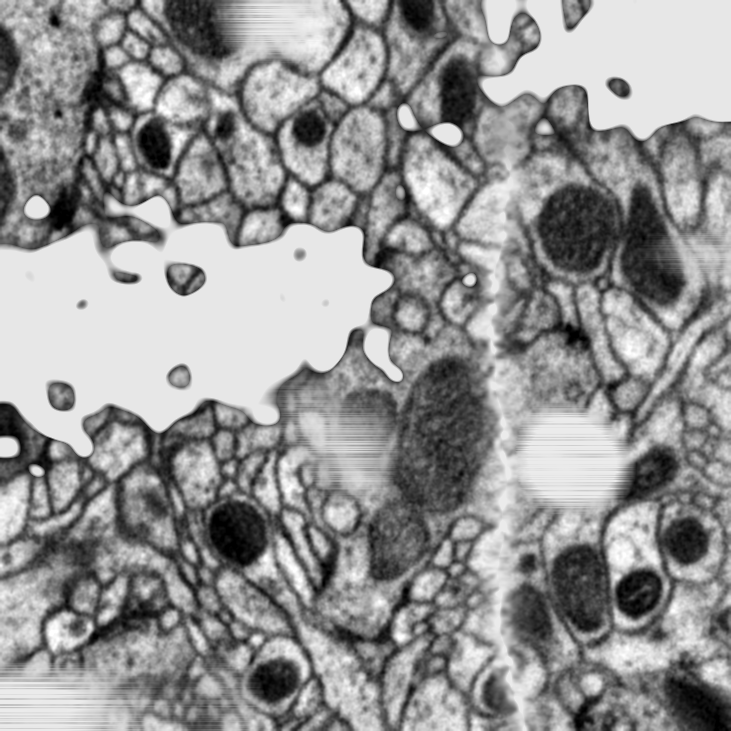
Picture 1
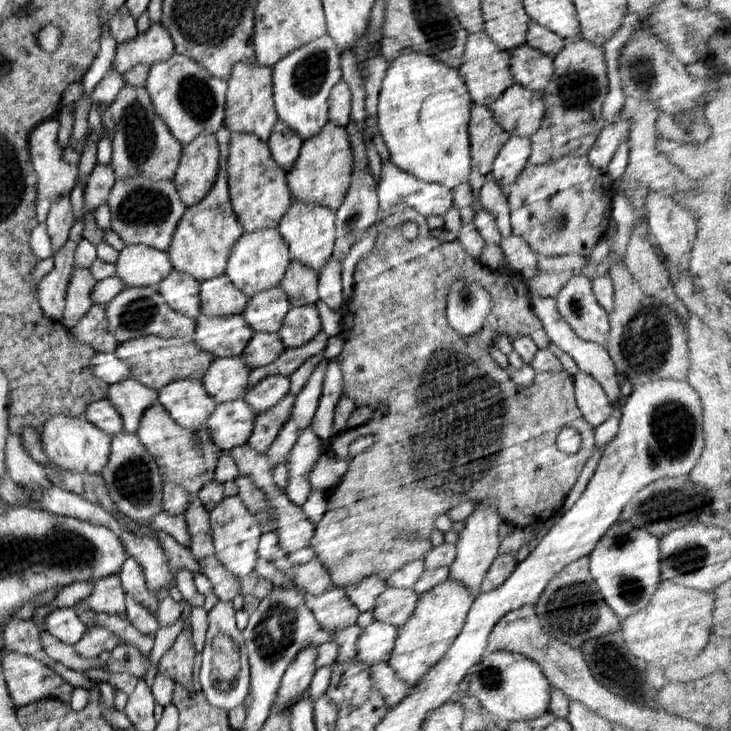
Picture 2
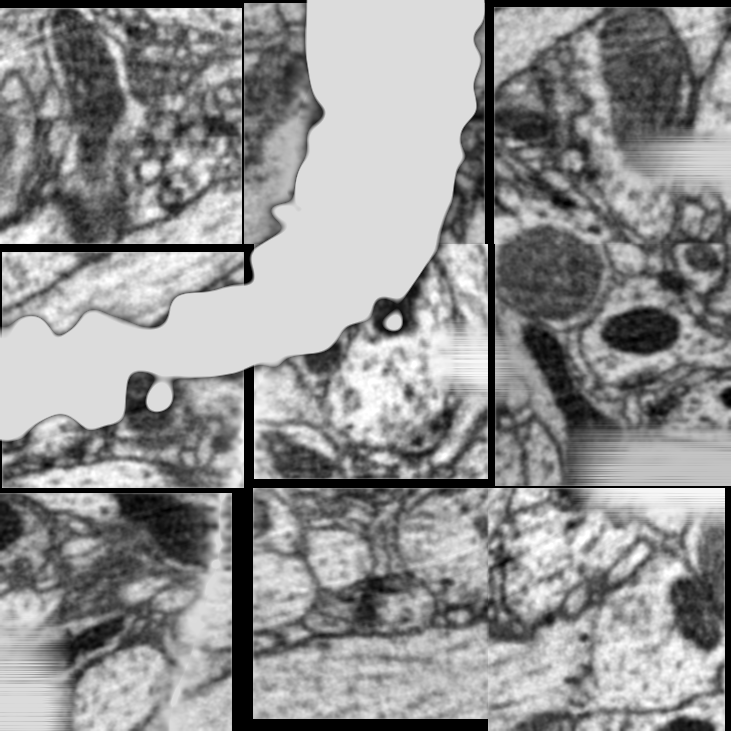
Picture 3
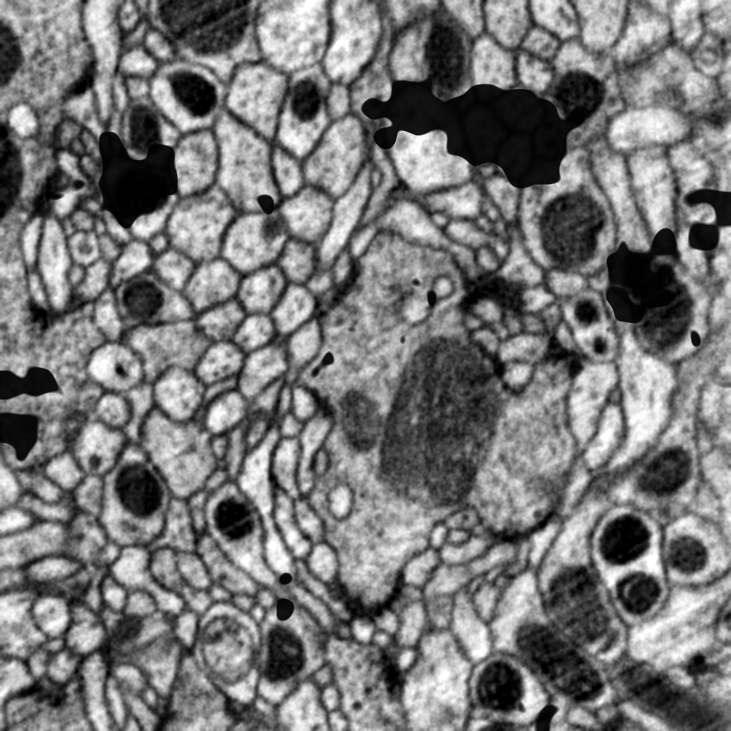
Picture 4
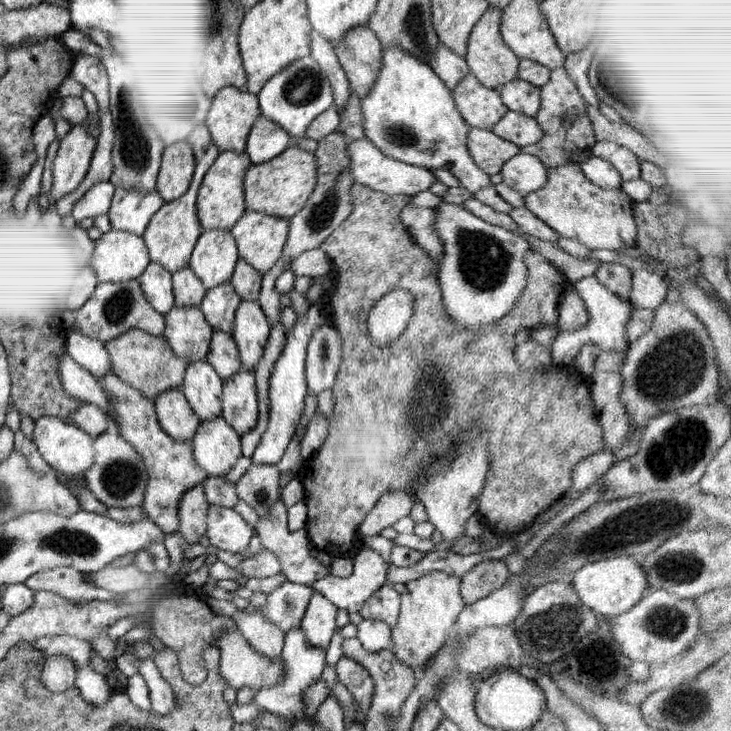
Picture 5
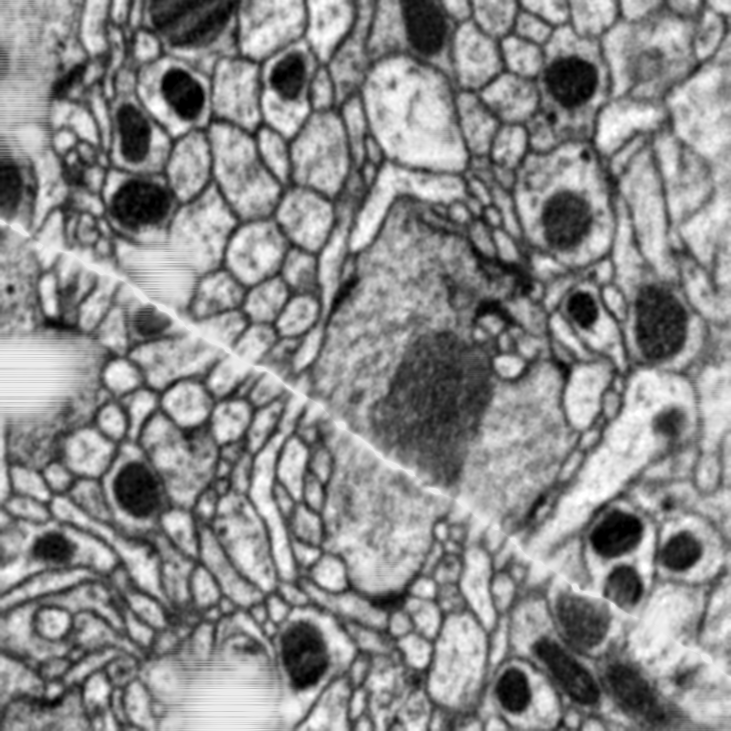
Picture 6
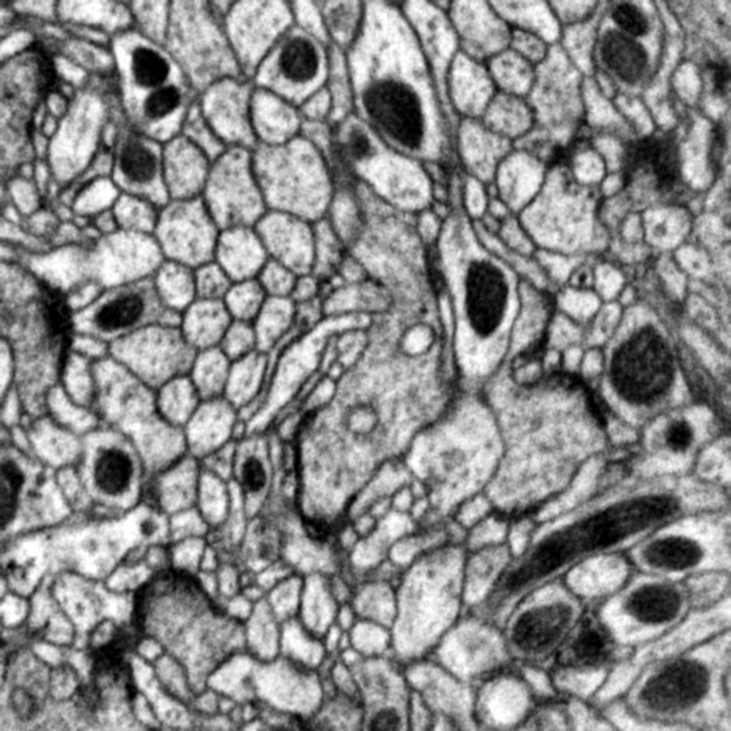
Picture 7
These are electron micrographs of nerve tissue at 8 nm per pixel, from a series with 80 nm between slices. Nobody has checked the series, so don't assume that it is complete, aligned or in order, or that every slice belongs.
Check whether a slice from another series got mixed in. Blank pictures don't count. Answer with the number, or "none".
3

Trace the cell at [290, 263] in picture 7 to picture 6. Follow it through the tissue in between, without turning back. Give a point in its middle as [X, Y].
[305, 219]

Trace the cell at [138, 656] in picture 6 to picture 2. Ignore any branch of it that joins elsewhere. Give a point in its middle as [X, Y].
[129, 633]

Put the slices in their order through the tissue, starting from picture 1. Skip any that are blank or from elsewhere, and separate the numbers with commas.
1, 4, 6, 2, 5, 7

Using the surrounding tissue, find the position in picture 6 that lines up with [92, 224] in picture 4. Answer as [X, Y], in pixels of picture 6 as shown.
[94, 235]

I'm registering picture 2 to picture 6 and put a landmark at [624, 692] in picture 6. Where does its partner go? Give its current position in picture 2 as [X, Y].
[623, 684]

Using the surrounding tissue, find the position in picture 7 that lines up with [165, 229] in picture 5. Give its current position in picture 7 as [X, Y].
[183, 223]

